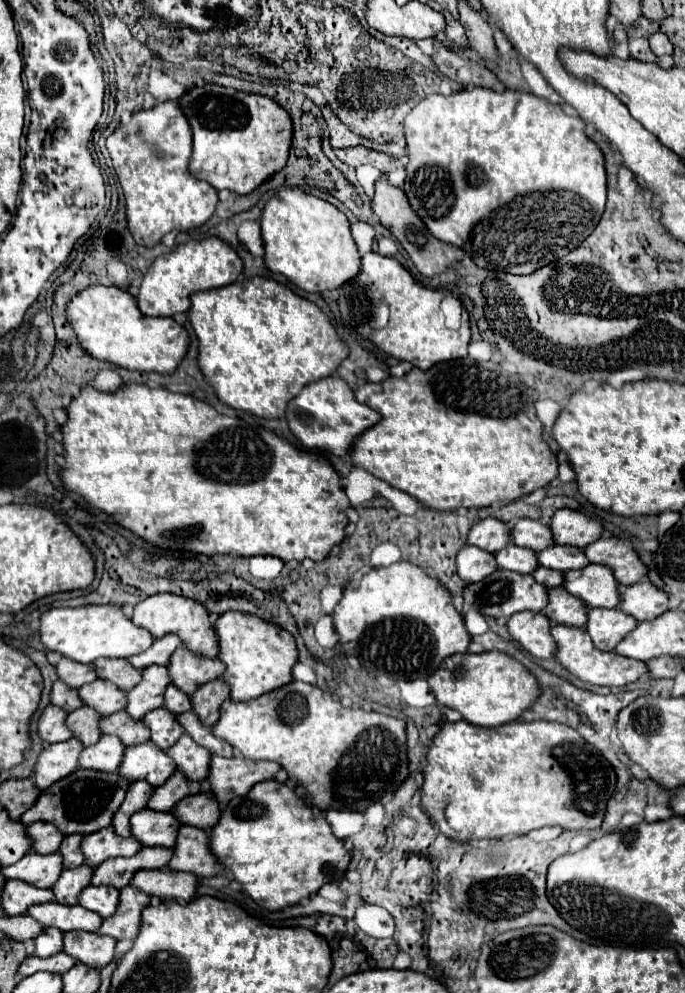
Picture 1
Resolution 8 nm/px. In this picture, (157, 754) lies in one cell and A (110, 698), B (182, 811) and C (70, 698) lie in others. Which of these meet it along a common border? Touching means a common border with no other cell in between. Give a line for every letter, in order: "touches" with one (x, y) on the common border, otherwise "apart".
A: apart
B: apart
C: apart

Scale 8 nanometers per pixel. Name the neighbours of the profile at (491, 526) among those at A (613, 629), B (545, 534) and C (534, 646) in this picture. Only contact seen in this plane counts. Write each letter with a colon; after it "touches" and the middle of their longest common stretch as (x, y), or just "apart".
A: apart
B: touches (510, 532)
C: apart

